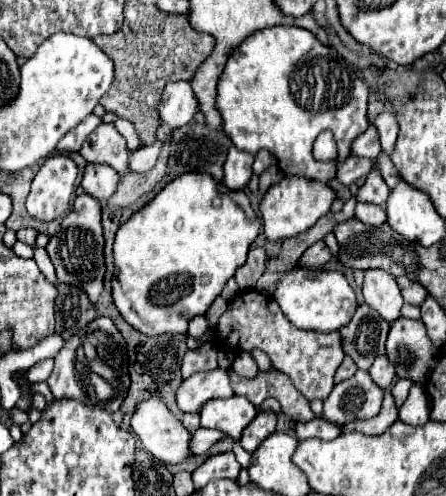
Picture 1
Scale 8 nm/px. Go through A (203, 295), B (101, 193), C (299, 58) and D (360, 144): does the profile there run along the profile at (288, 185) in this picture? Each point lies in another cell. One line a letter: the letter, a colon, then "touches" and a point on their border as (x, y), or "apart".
A: touches (261, 220)
B: apart
C: touches (306, 178)
D: apart

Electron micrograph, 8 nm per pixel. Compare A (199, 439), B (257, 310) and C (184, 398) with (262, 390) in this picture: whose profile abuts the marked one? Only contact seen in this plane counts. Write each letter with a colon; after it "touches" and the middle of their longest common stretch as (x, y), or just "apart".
A: apart
B: touches (292, 382)
C: touches (231, 380)

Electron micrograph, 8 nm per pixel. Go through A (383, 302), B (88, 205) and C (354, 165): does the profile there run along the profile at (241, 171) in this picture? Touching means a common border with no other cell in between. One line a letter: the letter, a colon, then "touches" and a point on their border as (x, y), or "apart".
A: apart
B: apart
C: apart

